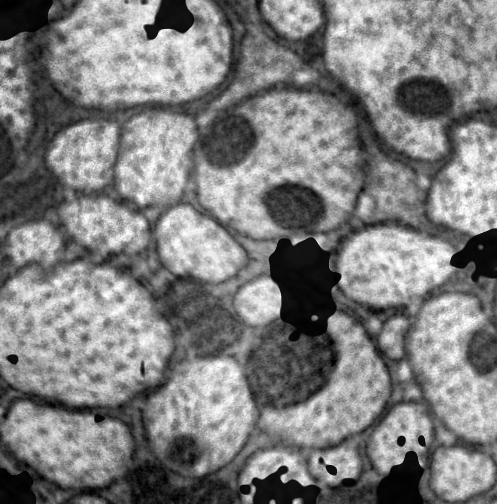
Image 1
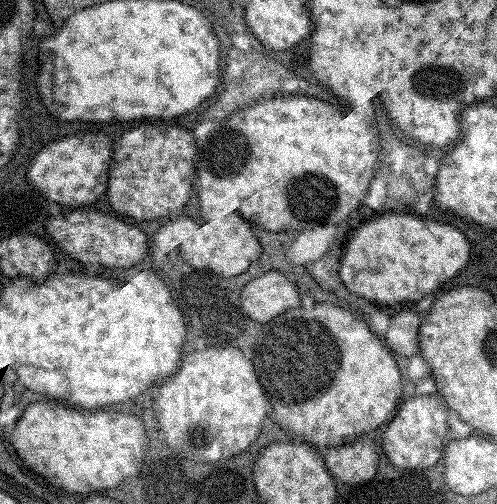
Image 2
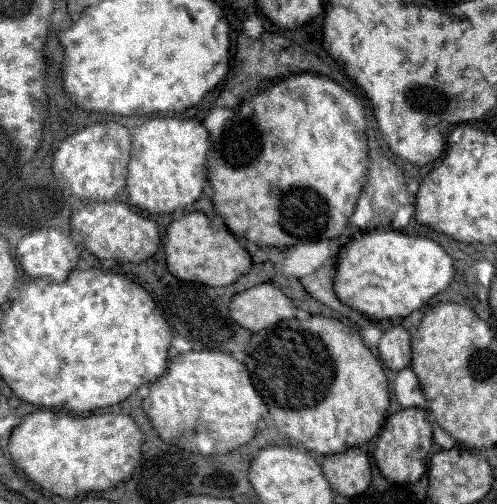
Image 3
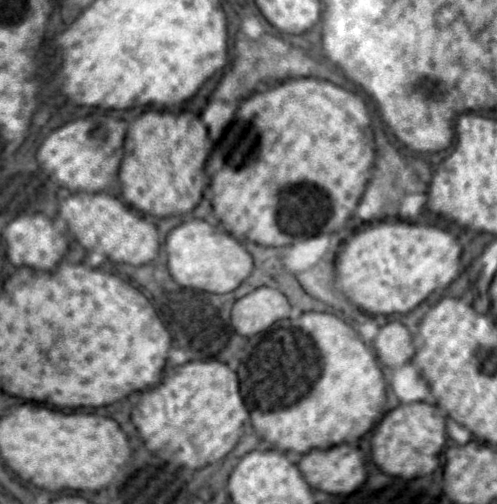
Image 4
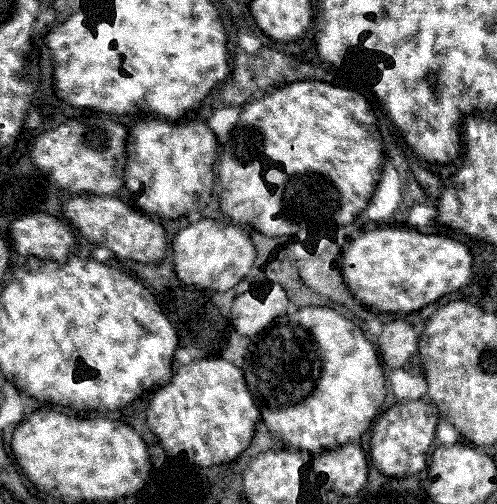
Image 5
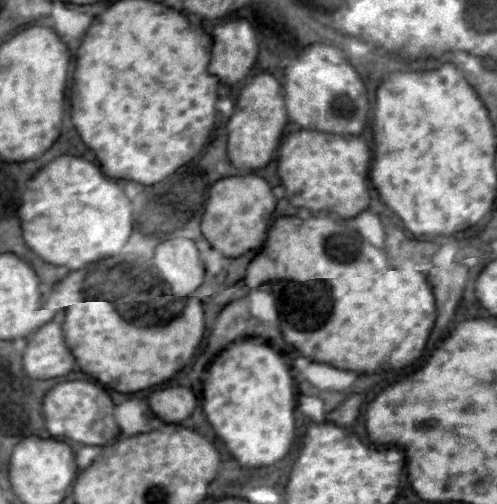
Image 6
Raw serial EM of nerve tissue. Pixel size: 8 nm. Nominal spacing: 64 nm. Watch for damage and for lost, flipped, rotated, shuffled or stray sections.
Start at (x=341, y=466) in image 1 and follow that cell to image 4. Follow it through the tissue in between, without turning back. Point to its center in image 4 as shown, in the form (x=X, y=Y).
(x=335, y=470)

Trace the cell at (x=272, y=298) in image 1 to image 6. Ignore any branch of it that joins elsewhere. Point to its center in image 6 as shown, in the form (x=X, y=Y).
(x=177, y=259)

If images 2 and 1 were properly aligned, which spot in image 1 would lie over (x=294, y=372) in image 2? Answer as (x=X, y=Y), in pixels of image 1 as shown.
(x=288, y=375)

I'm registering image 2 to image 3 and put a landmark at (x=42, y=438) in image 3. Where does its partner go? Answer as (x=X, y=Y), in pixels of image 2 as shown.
(x=49, y=431)

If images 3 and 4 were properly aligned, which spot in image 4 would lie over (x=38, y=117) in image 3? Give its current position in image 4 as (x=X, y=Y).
(x=26, y=113)

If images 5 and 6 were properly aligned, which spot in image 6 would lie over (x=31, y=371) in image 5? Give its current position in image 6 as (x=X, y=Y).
(x=104, y=40)

